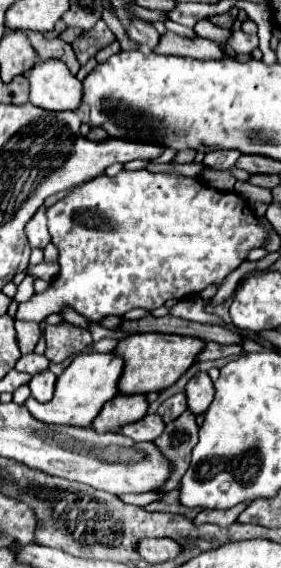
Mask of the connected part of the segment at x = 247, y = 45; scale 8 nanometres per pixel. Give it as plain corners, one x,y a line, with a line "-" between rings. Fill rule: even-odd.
233,31
231,39
225,45
221,45
221,47
229,55
231,53
251,53
253,49
259,47
259,37
257,35
247,35
243,31

